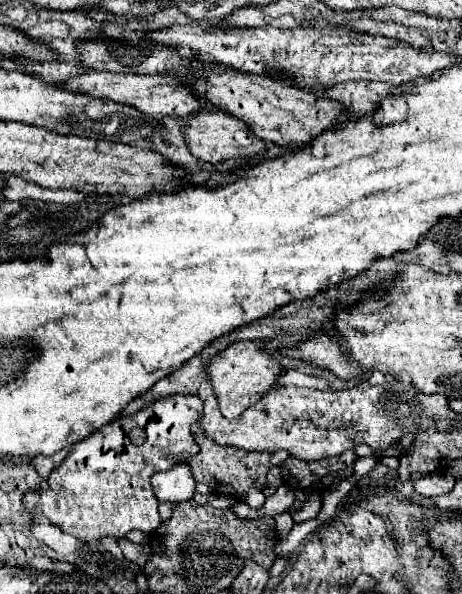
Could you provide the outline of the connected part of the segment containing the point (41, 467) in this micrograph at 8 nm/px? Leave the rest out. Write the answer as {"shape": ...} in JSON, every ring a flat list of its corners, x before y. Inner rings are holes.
{"shape":[[58,451,58,455,50,455,50,457,40,455,38,459,32,459,32,463,34,463,34,467,36,467,38,475,40,475,40,479,48,479,48,475,64,461,66,455,68,455,68,451]]}

